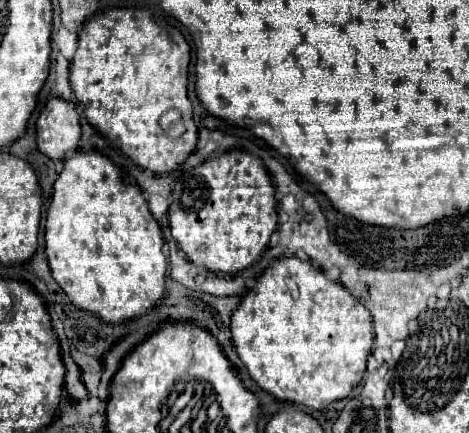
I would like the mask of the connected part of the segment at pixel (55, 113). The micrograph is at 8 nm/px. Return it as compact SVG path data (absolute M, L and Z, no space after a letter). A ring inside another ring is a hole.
M50 98L38 118L38 150L50 160L66 160L78 150L82 136L76 104L62 98Z

